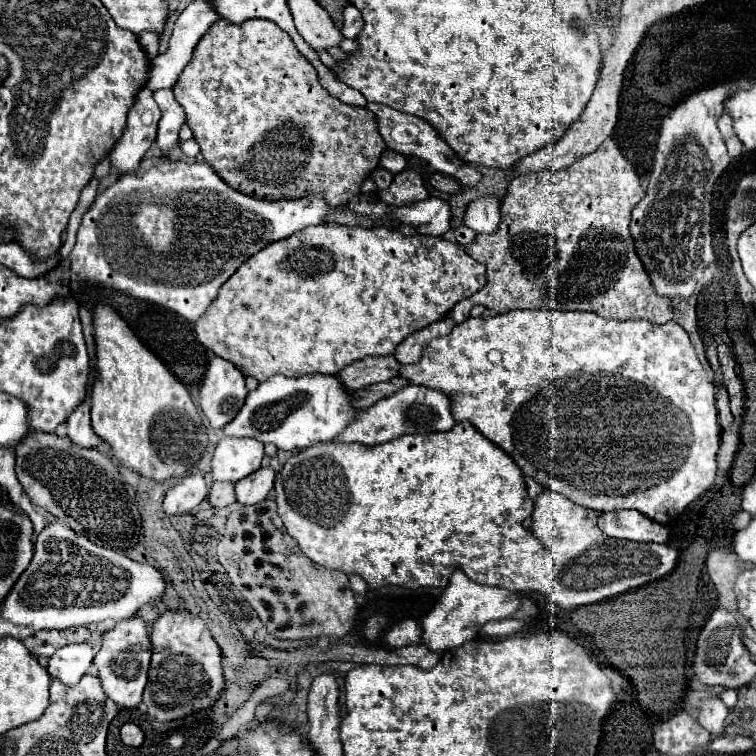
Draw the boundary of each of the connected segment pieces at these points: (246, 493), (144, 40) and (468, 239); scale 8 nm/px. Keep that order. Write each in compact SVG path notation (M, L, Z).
M260 467L260 471L254 471L252 475L244 477L240 483L234 483L236 501L242 505L256 505L268 497L268 493L274 487L276 471L270 467Z
M144 31L144 33L140 33L138 35L138 39L140 39L140 45L142 45L142 49L144 49L144 53L146 53L146 57L148 59L154 59L156 55L158 55L158 45L160 45L160 35L156 33L156 31Z
M466 225L456 227L456 229L454 229L454 235L456 235L456 241L458 241L460 245L470 245L470 243L474 241L474 237L476 237L476 233L474 233L470 227L466 227Z

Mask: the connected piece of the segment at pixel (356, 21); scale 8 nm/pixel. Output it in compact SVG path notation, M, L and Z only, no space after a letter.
M348 5L348 7L344 9L344 27L342 27L342 35L344 35L344 37L350 37L350 39L356 39L358 33L362 31L362 27L364 27L364 21L362 21L360 11L358 11L356 7Z

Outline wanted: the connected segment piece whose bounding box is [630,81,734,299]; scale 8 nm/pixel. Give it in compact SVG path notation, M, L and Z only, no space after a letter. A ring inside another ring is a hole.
M732 81L716 83L708 89L694 91L688 97L684 97L662 121L660 137L658 137L658 151L654 157L654 169L650 173L650 175L658 175L658 177L650 177L646 197L640 201L640 205L634 207L632 223L630 223L636 251L644 263L644 269L648 271L658 295L668 295L672 299L690 297L694 291L694 285L702 277L706 265L714 261L712 225L710 225L712 191L714 191L716 179L730 163L726 145L716 127L716 121L724 113L724 103L732 93L734 93Z

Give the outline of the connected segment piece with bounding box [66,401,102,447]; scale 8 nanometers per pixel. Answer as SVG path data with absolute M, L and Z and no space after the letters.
M88 401L80 403L72 411L66 425L68 425L68 437L76 445L80 445L80 447L98 447L102 443L102 439L94 433L92 425L90 425L90 403Z

